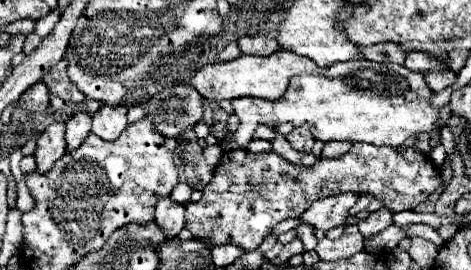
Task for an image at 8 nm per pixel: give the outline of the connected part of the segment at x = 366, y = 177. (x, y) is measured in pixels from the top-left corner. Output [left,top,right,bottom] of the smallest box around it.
[186,143,442,251]

